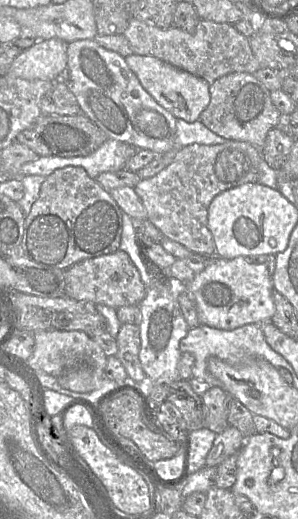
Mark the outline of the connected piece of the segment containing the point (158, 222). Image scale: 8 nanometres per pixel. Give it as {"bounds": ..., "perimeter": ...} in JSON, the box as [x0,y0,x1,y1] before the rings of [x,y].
{"bounds":[133,140,261,256],"perimeter":[[[227,140],[216,145],[191,144],[177,148],[173,161],[162,171],[151,178],[142,179],[133,188],[139,196],[152,222],[165,237],[180,243],[192,253],[202,256],[216,256],[216,246],[208,228],[208,208],[211,201],[220,193],[246,183],[256,183],[261,150],[245,141]]]}

